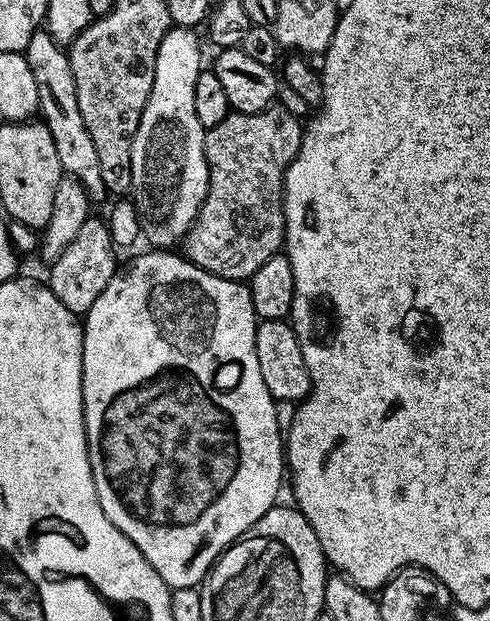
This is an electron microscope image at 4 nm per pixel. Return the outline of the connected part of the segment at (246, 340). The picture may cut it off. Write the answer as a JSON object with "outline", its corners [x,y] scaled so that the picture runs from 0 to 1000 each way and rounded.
{"outline":[[[359,404],[302,406],[310,407],[282,409],[255,433],[253,428],[239,432],[237,441],[224,449],[224,456],[216,456],[216,469],[208,469],[208,475],[200,475],[200,481],[192,481],[192,494],[184,494],[169,512],[171,617],[167,625],[171,630],[171,692],[180,709],[180,738],[192,765],[192,784],[200,791],[200,810],[208,810],[208,823],[216,823],[216,836],[224,836],[224,842],[233,842],[233,849],[241,849],[241,855],[249,855],[249,862],[257,862],[257,868],[265,868],[265,874],[273,874],[273,881],[282,881],[282,887],[290,887],[298,907],[306,907],[306,913],[314,913],[314,919],[322,919],[322,926],[337,936],[345,948],[388,948],[406,944],[408,937],[422,929],[427,916],[441,908],[449,892],[465,879],[476,878],[488,865],[496,865],[498,857],[512,845],[527,842],[527,836],[535,836],[535,829],[543,829],[543,823],[565,812],[569,800],[563,799],[571,794],[571,773],[578,768],[582,773],[584,768],[584,710],[576,702],[576,692],[567,684],[567,673],[561,667],[563,646],[551,636],[551,630],[543,630],[543,617],[535,617],[535,597],[527,591],[514,477],[504,457],[494,452],[451,452],[445,443],[404,430],[392,420],[386,420],[382,414]]]}

